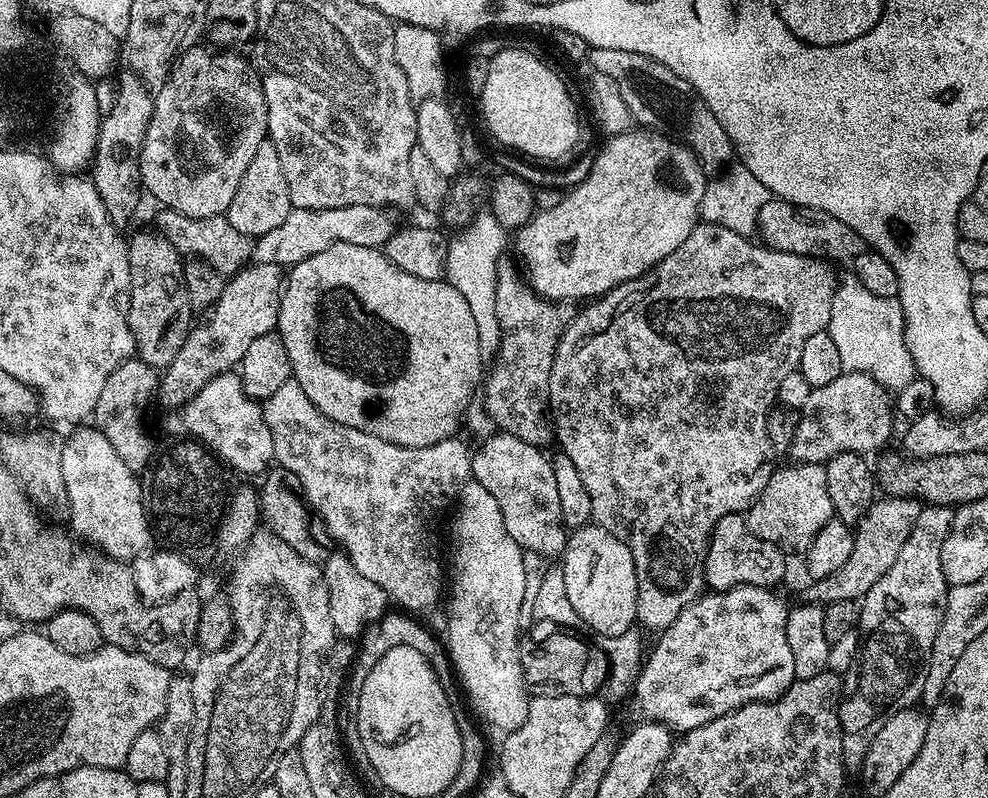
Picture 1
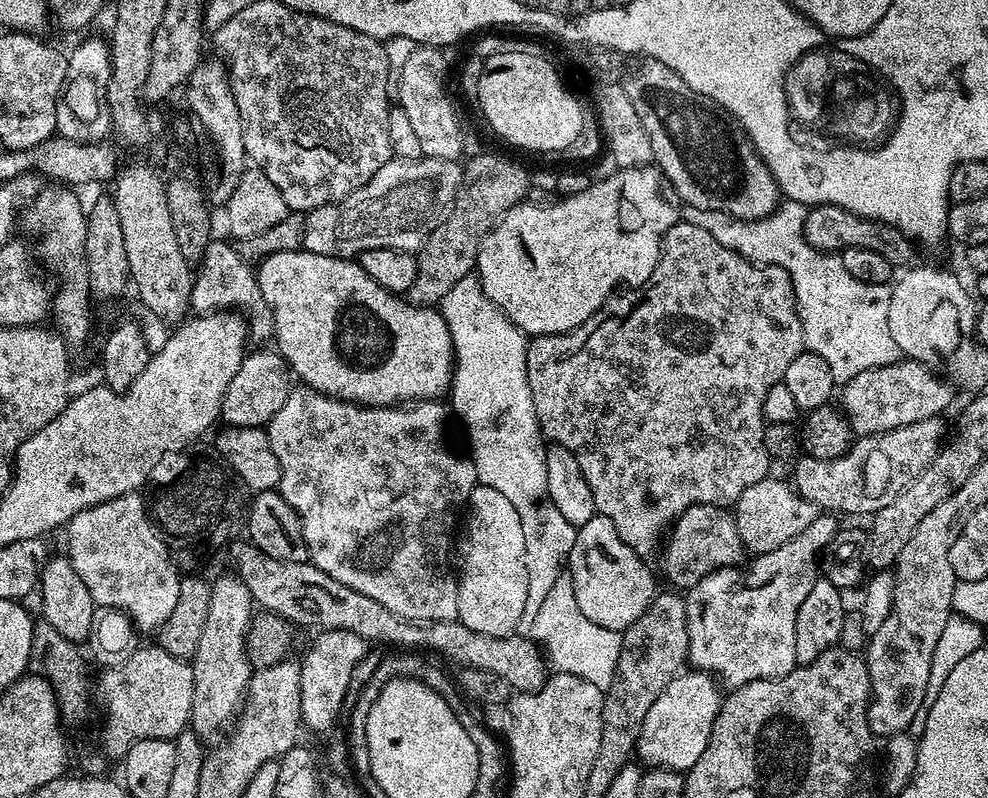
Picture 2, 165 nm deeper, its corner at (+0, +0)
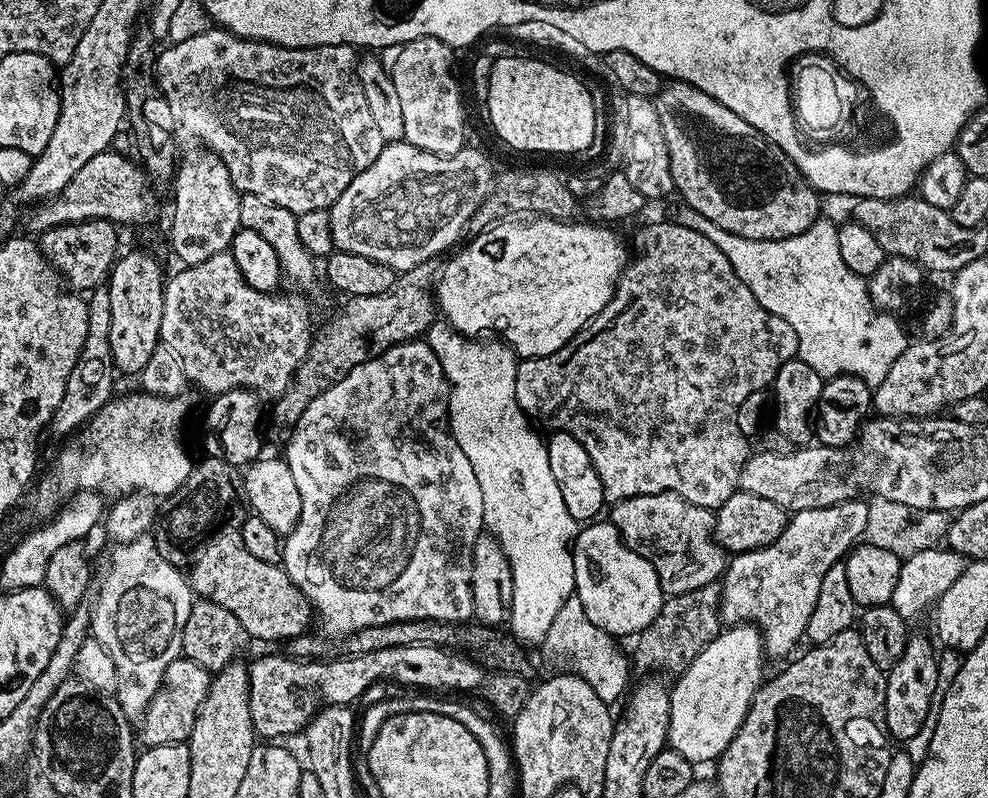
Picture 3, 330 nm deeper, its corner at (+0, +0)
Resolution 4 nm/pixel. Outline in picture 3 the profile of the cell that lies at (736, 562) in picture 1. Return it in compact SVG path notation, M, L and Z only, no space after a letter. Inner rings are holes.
M659 492L615 501L610 523L642 558L654 566L665 597L686 594L723 577L726 553L716 540L716 517L713 509L692 504L676 492Z

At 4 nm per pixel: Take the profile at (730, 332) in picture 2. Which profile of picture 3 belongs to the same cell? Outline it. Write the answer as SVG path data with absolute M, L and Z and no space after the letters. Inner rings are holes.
M668 220L661 224L648 224L637 234L636 252L640 257L637 260L635 257L625 267L616 283L616 292L606 307L582 331L574 334L574 338L570 338L570 342L566 342L562 350L554 350L554 354L549 356L524 358L517 363L514 394L524 415L537 425L545 424L552 432L570 434L578 438L582 446L586 446L586 454L590 454L590 462L594 462L594 470L598 470L598 478L602 478L605 501L615 502L646 494L676 492L692 504L703 504L704 507L715 510L723 506L726 498L733 496L740 488L742 466L750 455L749 437L744 436L738 426L738 406L746 402L749 394L763 392L775 381L782 365L796 356L798 338L790 322L778 318L778 314L770 314L770 310L766 310L766 306L762 306L762 302L758 302L758 298L750 294L742 278L734 274L734 266L726 262L726 254L722 254L722 250L718 250L718 246L714 246L714 242L706 238L706 234L698 234L698 230L690 230L690 226Z

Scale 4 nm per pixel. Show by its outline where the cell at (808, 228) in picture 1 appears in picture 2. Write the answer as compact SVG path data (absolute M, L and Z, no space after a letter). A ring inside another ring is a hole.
M817 204L808 208L808 217L804 223L804 240L819 252L839 254L846 248L865 248L878 250L893 266L908 266L913 263L913 241L902 230L884 224L881 220L871 220L865 216L856 216L844 208L833 204Z

